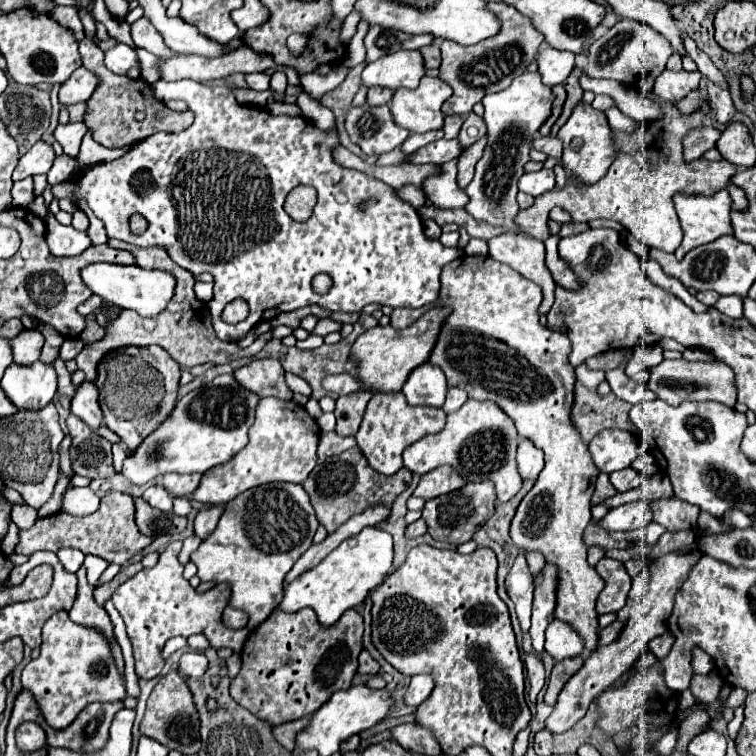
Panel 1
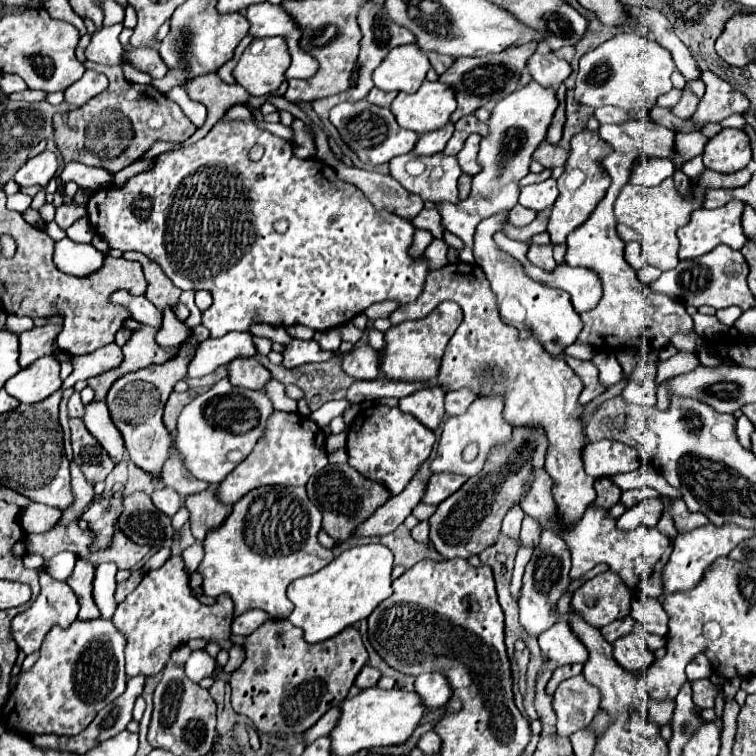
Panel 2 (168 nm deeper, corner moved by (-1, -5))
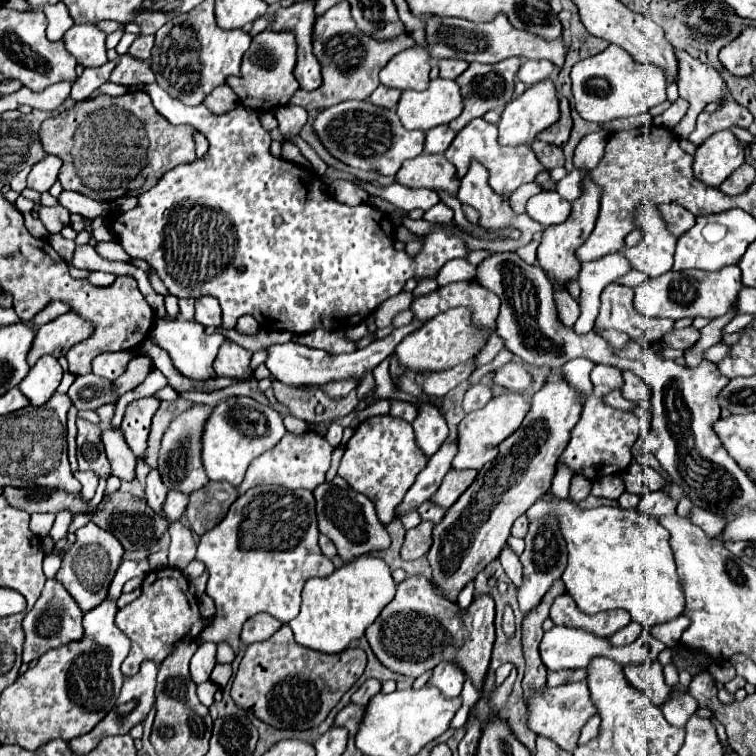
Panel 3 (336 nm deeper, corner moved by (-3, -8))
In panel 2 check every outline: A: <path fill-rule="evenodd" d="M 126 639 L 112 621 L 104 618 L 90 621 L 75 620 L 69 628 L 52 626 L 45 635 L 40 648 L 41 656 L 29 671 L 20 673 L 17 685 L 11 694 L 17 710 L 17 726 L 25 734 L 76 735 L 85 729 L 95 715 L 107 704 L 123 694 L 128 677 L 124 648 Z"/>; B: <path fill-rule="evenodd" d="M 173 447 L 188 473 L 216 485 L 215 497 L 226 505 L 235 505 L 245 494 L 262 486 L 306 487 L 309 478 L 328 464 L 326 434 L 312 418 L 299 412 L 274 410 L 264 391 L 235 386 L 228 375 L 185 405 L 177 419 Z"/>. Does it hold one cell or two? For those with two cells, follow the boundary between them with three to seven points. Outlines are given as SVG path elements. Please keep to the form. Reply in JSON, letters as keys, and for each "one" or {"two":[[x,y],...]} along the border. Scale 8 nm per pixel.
{"A":"one","B":{"two":[[274,410],[265,420],[264,429],[253,448],[216,485]]}}

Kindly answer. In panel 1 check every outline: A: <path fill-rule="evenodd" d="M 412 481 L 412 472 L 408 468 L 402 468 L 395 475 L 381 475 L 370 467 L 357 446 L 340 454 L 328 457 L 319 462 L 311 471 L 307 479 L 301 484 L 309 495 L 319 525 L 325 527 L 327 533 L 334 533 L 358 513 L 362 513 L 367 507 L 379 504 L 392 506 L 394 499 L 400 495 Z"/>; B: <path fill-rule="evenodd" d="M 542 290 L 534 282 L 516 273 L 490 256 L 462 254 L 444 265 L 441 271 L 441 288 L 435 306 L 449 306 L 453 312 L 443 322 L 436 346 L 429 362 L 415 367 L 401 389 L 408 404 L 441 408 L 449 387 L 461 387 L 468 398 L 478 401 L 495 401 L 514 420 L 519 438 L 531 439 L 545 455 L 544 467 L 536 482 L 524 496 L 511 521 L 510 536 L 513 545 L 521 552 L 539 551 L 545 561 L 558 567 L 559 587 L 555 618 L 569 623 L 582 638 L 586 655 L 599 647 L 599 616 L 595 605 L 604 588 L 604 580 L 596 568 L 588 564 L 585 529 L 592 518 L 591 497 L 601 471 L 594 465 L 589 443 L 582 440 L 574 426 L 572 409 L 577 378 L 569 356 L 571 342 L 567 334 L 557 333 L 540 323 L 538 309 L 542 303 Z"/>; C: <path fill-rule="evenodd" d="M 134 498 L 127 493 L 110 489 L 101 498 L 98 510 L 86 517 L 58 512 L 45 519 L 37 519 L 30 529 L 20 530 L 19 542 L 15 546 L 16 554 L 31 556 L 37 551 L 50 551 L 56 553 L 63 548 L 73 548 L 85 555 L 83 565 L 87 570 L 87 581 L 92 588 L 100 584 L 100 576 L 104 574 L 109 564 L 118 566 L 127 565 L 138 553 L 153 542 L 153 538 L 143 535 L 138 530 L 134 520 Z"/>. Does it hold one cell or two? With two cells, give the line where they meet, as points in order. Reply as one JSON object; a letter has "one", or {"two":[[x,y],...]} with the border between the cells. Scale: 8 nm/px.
{"A":"one","B":{"two":[[429,361],[443,373],[448,387]]},"C":{"two":[[85,556],[87,554],[96,554],[101,556],[108,564]]}}

